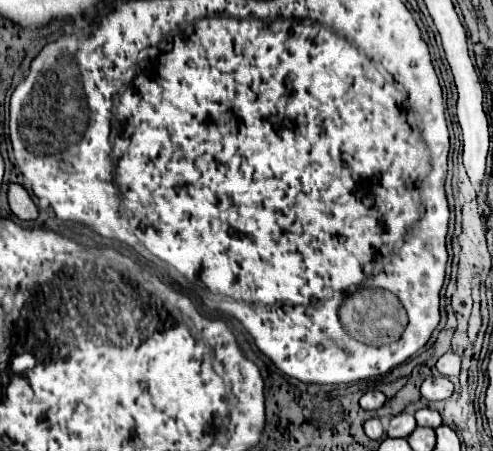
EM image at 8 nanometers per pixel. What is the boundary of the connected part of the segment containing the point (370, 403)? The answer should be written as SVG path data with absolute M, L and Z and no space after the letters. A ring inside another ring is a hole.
M367 391L363 397L361 397L361 407L363 409L379 409L383 403L385 403L385 395L381 391Z

